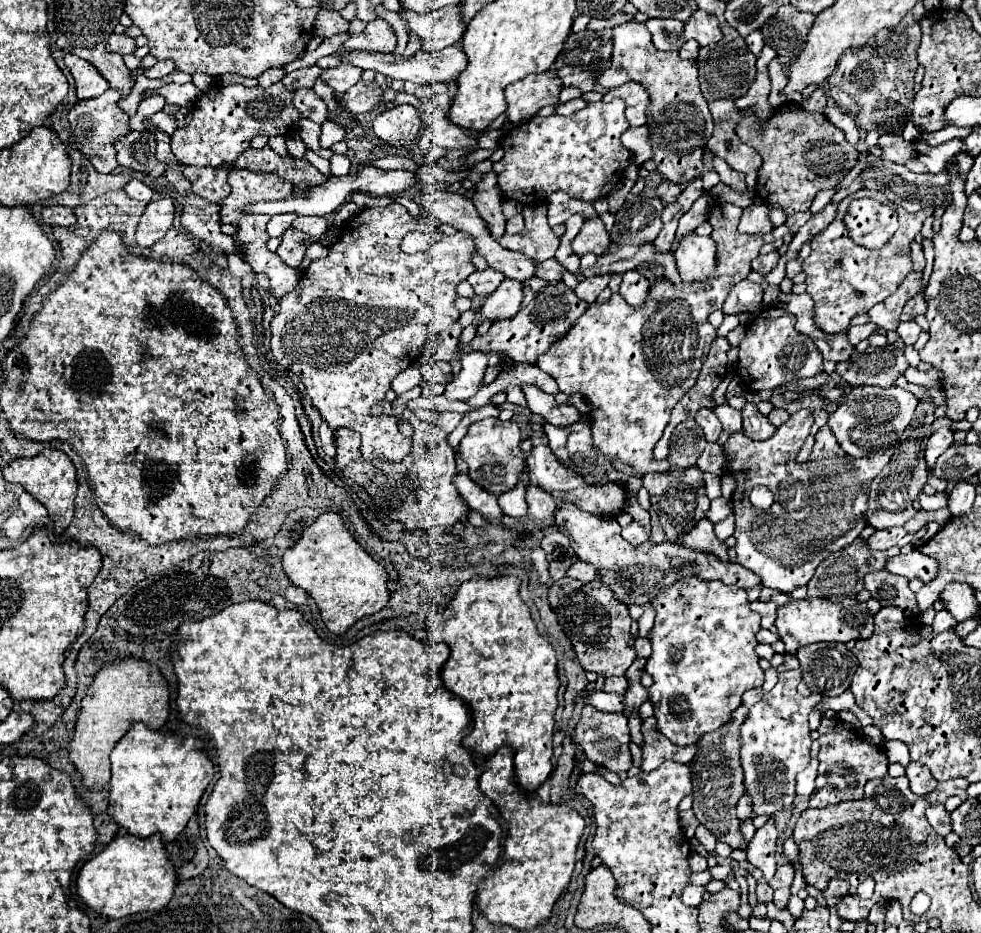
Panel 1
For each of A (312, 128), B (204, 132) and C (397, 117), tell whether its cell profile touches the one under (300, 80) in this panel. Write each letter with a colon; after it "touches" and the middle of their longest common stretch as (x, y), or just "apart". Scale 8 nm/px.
A: apart
B: touches (285, 87)
C: apart

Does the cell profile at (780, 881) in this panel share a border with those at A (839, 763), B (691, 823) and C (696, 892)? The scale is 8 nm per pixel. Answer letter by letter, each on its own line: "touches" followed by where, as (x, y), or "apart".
A: apart
B: apart
C: apart

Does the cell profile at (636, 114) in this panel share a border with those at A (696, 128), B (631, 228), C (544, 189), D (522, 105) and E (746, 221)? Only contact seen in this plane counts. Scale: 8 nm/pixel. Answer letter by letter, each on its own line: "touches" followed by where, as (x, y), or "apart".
A: touches (642, 87)
B: apart
C: touches (624, 107)
D: apart
E: apart

